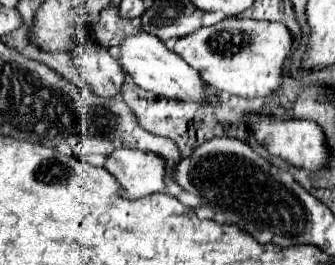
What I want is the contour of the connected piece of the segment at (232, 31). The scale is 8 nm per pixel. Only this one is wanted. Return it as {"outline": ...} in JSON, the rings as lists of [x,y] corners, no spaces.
{"outline":[[[230,16],[214,26],[182,36],[172,50],[196,68],[202,80],[216,92],[242,98],[270,96],[284,80],[284,62],[292,54],[292,32],[280,22]]]}

